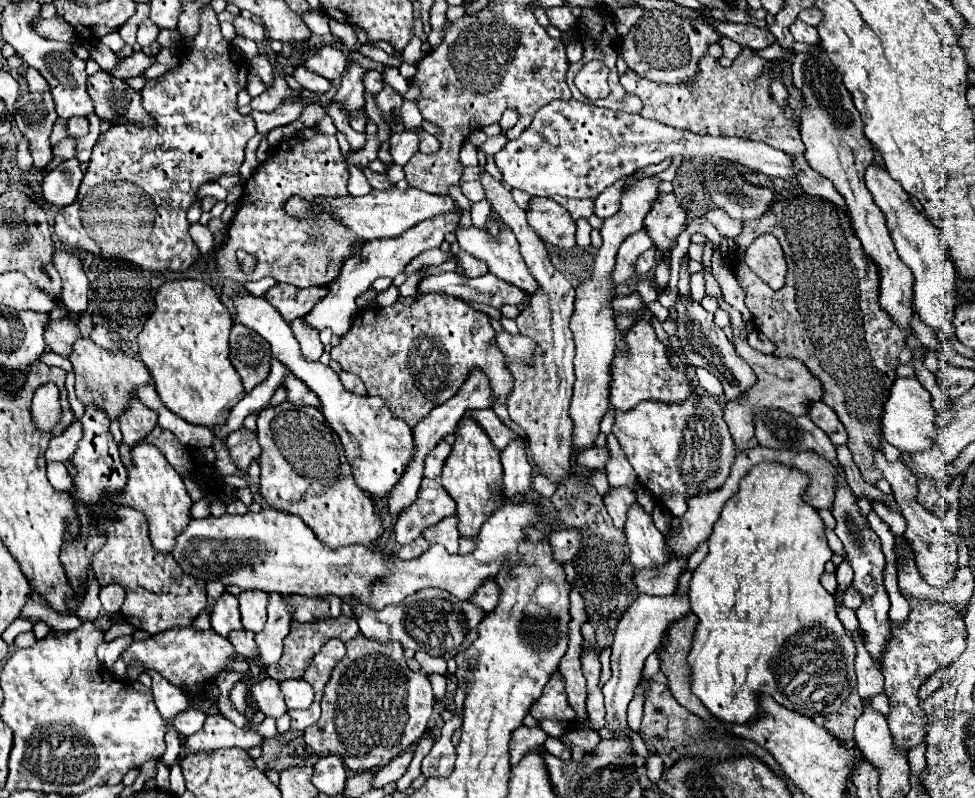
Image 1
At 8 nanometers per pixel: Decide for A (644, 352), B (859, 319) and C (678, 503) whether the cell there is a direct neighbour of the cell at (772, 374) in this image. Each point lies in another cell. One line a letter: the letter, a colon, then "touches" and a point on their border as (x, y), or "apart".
A: apart
B: touches (807, 370)
C: touches (728, 428)

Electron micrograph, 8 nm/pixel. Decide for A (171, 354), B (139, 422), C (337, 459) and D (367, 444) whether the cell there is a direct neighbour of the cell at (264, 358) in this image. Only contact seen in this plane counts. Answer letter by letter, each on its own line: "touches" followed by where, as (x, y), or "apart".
A: touches (232, 363)
B: apart
C: apart
D: touches (259, 334)

